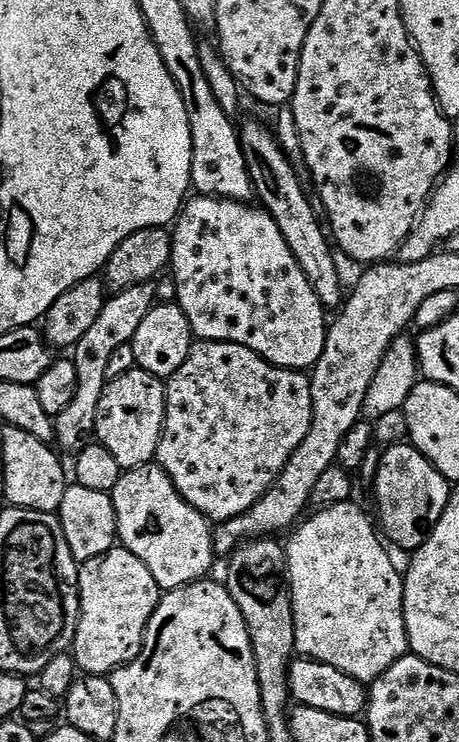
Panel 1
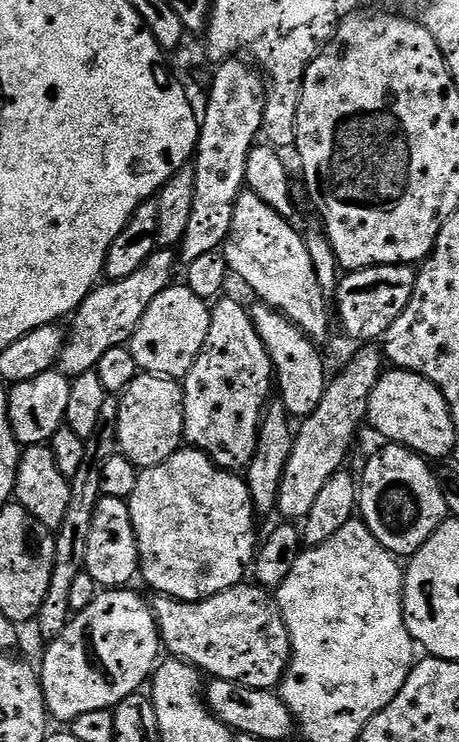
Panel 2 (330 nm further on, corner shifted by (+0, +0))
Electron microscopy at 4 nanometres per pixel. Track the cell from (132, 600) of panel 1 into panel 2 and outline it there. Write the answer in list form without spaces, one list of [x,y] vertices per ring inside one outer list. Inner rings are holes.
[[[127,587],[101,591],[86,606],[86,610],[75,613],[69,619],[67,628],[59,637],[47,645],[44,665],[39,665],[38,675],[44,691],[48,715],[53,721],[71,722],[90,710],[115,709],[128,696],[135,696],[140,688],[149,683],[150,677],[162,656],[160,631],[156,628],[156,617],[147,599]]]

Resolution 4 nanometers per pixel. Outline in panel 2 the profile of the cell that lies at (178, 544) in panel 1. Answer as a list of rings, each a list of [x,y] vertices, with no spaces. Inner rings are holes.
[[[191,446],[181,447],[166,462],[140,472],[134,494],[127,497],[130,522],[134,526],[136,545],[140,555],[139,575],[153,589],[153,593],[170,596],[174,600],[195,602],[205,600],[227,588],[235,588],[249,575],[258,551],[256,519],[250,490],[235,471],[219,468],[205,452]]]

